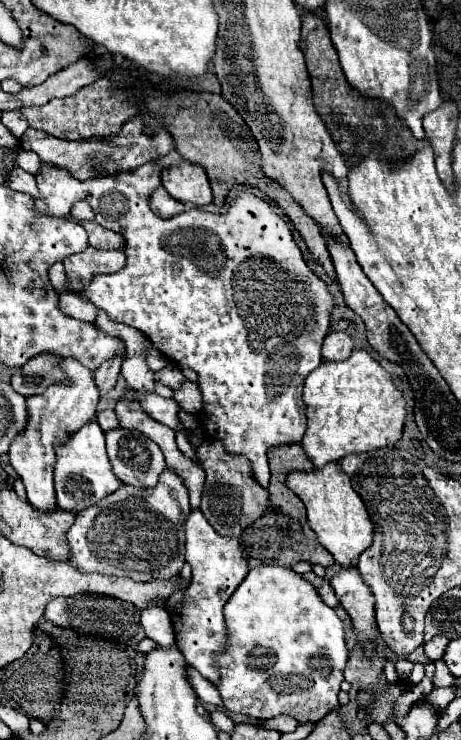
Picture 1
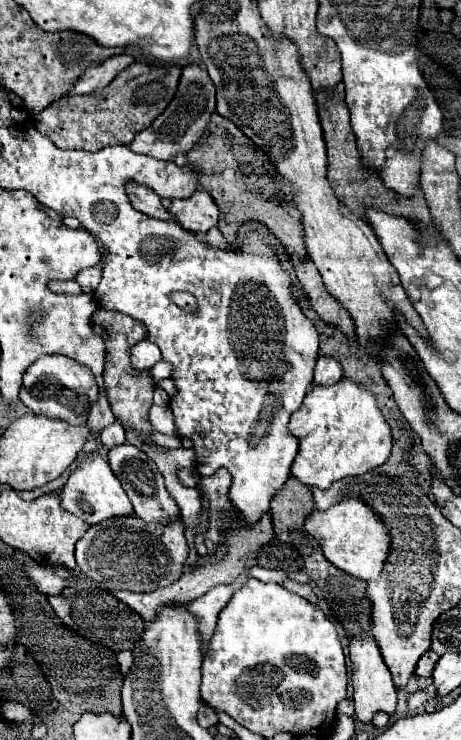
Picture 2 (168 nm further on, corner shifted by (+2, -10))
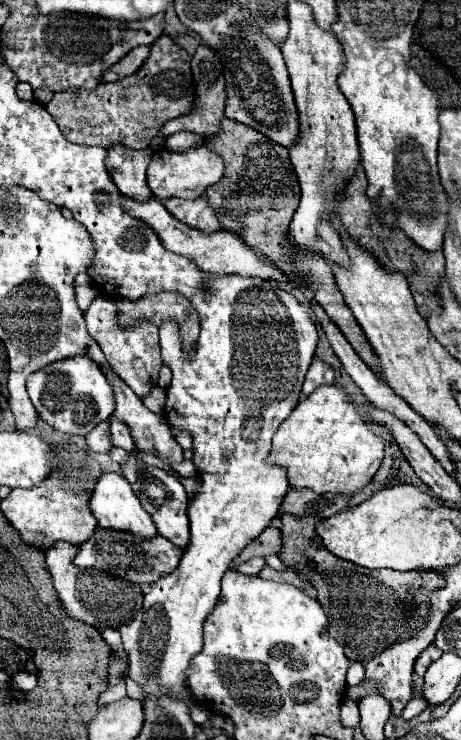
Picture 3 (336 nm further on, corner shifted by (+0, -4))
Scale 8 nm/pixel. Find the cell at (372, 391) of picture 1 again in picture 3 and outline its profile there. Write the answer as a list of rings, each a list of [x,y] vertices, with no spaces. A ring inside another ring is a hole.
[[[324,384],[298,402],[274,434],[272,454],[268,456],[272,464],[286,468],[292,488],[310,488],[316,494],[354,494],[362,490],[380,468],[382,458],[384,440],[370,430],[360,406],[336,384]]]

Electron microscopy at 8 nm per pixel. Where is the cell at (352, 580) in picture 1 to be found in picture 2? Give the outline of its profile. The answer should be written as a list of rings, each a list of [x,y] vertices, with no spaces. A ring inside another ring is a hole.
[[[362,634],[350,640],[350,660],[352,660],[352,684],[354,684],[354,704],[356,704],[356,720],[362,724],[372,724],[374,714],[386,712],[392,716],[396,712],[396,690],[392,684],[392,676],[384,666],[380,650],[376,646],[374,636]]]

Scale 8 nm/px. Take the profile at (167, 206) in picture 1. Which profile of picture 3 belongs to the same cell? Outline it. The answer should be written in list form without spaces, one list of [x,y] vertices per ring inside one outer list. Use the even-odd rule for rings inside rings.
[[[124,146],[108,148],[106,168],[118,186],[118,190],[138,202],[148,202],[154,198],[148,182],[146,182],[146,168],[152,158],[152,150],[132,150]]]

